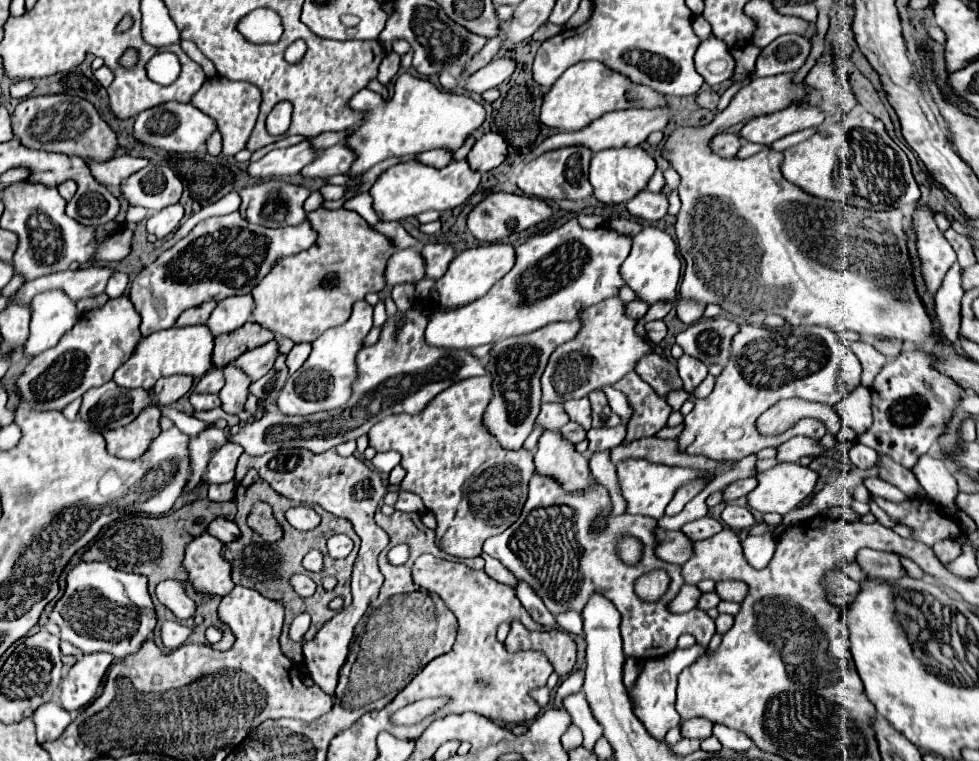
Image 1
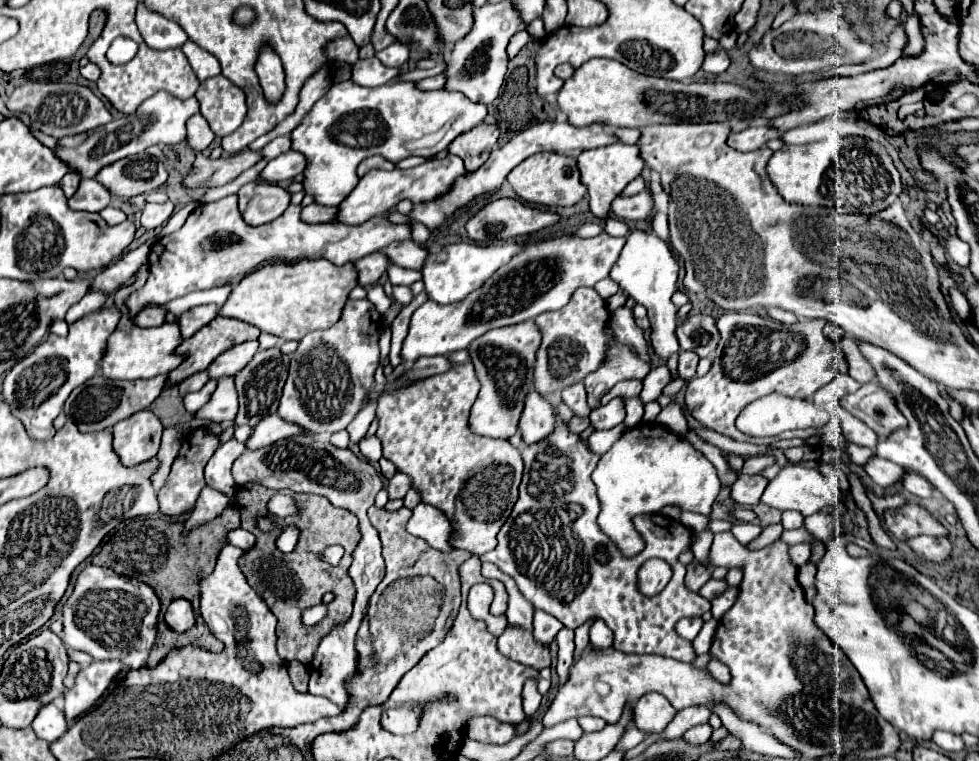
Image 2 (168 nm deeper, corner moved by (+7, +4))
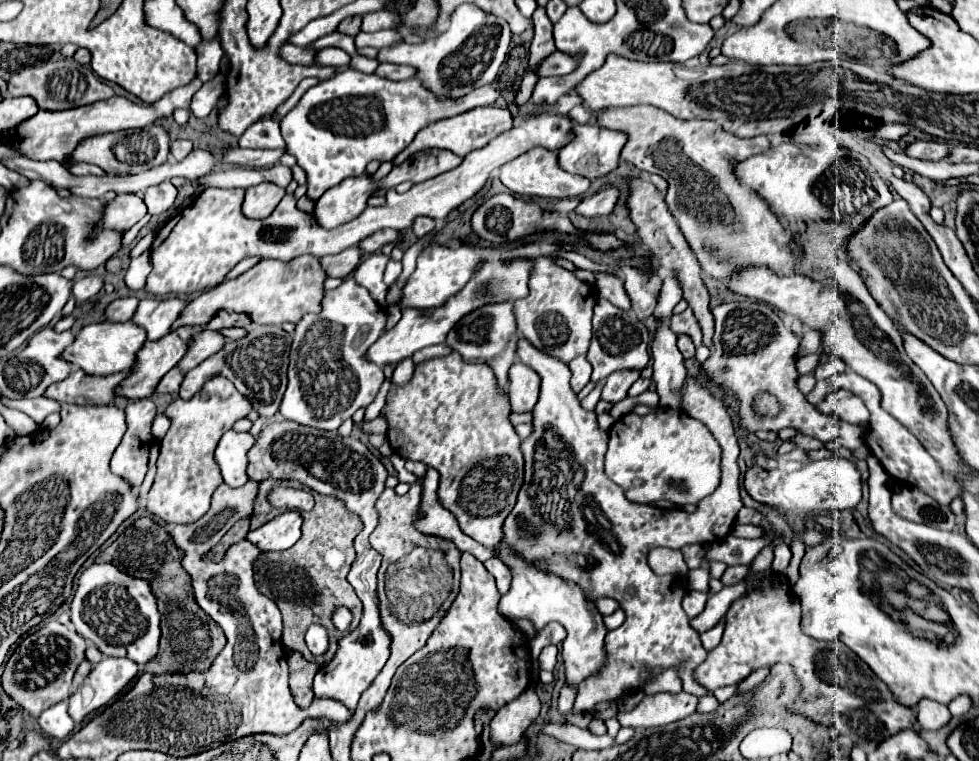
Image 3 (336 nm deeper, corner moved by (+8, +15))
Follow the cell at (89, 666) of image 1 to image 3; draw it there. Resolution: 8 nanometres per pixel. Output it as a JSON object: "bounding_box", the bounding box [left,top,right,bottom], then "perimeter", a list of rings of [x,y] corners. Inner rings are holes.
{"bounding_box":[69,657,139,723],"perimeter":[[[103,657],[93,665],[91,673],[69,697],[69,715],[75,723],[81,723],[89,713],[109,705],[117,693],[121,693],[139,673],[139,665],[131,659]]]}

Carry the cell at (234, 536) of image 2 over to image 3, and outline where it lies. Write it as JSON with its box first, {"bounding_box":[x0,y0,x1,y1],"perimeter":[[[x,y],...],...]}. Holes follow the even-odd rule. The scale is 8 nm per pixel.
{"bounding_box":[247,511,303,551],"perimeter":[[[285,511],[263,527],[249,531],[247,539],[261,551],[285,551],[301,537],[301,523],[303,517],[297,511]]]}

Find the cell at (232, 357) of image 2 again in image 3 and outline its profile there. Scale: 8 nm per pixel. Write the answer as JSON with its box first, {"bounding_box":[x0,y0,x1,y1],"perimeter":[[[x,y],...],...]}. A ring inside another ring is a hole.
{"bounding_box":[179,331,231,371],"perimeter":[[[207,331],[207,333],[199,333],[199,337],[195,337],[195,341],[191,343],[191,349],[187,351],[187,357],[183,357],[183,363],[179,363],[179,367],[183,371],[189,371],[193,367],[199,365],[199,361],[209,359],[211,355],[219,353],[231,339],[227,339],[225,335],[217,333],[217,331]]]}

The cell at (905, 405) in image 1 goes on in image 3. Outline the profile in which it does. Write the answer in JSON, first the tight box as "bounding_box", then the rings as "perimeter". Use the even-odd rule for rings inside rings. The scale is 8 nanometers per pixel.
{"bounding_box":[817,389,869,425],"perimeter":[[[847,389],[831,391],[817,405],[817,409],[823,413],[835,413],[835,417],[843,417],[843,421],[853,423],[853,425],[869,419],[869,411],[867,411],[863,399],[859,399],[855,393],[849,393]]]}

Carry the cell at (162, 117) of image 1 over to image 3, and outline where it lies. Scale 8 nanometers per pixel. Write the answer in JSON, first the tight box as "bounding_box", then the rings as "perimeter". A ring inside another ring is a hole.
{"bounding_box":[19,79,201,165],"perimeter":[[[195,79],[191,85],[179,87],[175,91],[165,93],[159,101],[147,105],[147,103],[133,103],[125,97],[111,97],[107,101],[97,101],[95,105],[85,105],[79,109],[67,109],[67,111],[59,111],[59,113],[51,113],[51,111],[39,111],[35,117],[27,119],[21,127],[19,127],[19,137],[23,137],[23,141],[19,141],[19,153],[35,159],[35,161],[57,161],[61,165],[67,165],[67,161],[71,159],[73,151],[89,137],[93,135],[105,135],[105,133],[115,133],[115,131],[127,131],[127,129],[143,129],[149,127],[153,123],[157,123],[159,119],[167,119],[173,115],[175,109],[189,109],[191,97],[201,89],[201,81]]]}

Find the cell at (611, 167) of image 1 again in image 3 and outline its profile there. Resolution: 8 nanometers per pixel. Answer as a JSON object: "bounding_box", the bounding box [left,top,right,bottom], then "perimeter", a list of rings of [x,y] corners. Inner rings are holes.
{"bounding_box":[559,123,627,181],"perimeter":[[[597,123],[591,125],[575,125],[575,139],[567,143],[563,149],[559,149],[559,165],[567,169],[569,173],[587,177],[589,181],[605,177],[607,173],[615,171],[621,161],[621,149],[627,143],[627,133],[611,131],[605,127],[599,127]]]}

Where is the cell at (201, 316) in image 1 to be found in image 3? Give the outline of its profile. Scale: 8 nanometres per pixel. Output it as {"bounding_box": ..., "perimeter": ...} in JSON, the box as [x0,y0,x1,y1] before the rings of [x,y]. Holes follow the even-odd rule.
{"bounding_box":[107,297,139,321],"perimeter":[[[137,297],[117,299],[107,307],[107,319],[109,321],[131,321],[137,311],[137,305],[139,305]]]}

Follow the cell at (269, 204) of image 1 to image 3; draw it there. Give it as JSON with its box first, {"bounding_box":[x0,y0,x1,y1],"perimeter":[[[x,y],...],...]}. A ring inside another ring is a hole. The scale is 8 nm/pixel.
{"bounding_box":[243,183,285,219],"perimeter":[[[259,183],[255,187],[247,187],[243,199],[243,215],[249,219],[265,219],[273,213],[283,195],[285,189],[277,187],[275,183]]]}

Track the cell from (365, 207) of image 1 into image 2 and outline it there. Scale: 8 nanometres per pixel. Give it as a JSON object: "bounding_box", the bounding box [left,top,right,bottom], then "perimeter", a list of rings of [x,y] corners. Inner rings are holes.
{"bounding_box":[290,80,486,206],"perimeter":[[[352,80],[338,82],[338,84],[334,84],[334,86],[312,106],[312,110],[302,118],[302,122],[300,122],[300,124],[292,130],[292,134],[290,134],[290,138],[292,138],[292,150],[296,150],[296,152],[300,152],[300,154],[304,154],[304,156],[308,158],[308,168],[304,168],[304,172],[302,172],[302,174],[304,174],[304,180],[302,180],[302,184],[304,184],[304,194],[310,194],[316,204],[322,204],[322,206],[338,206],[338,204],[352,192],[352,188],[356,186],[356,178],[358,178],[356,168],[358,168],[358,164],[360,164],[364,158],[376,156],[376,154],[384,156],[384,158],[390,160],[390,162],[398,162],[398,160],[408,158],[408,156],[426,156],[426,158],[428,158],[428,156],[434,156],[434,154],[446,150],[448,144],[450,144],[458,134],[468,132],[468,130],[474,128],[476,124],[484,122],[484,118],[486,118],[486,104],[474,104],[474,102],[470,102],[466,96],[462,96],[460,92],[448,92],[448,90],[430,90],[430,92],[424,92],[424,90],[418,90],[418,88],[414,86],[414,82],[388,82],[388,84],[382,84],[382,86],[376,86],[376,88],[360,88],[360,86],[354,84]]]}

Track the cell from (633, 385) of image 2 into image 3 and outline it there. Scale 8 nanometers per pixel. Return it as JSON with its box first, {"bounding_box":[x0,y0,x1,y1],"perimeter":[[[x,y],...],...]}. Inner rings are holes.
{"bounding_box":[581,381,604,411],"perimeter":[[[599,381],[599,383],[595,385],[595,389],[581,401],[581,407],[583,407],[583,409],[587,409],[587,411],[593,411],[593,409],[595,409],[595,405],[600,401],[603,386],[604,381]]]}

